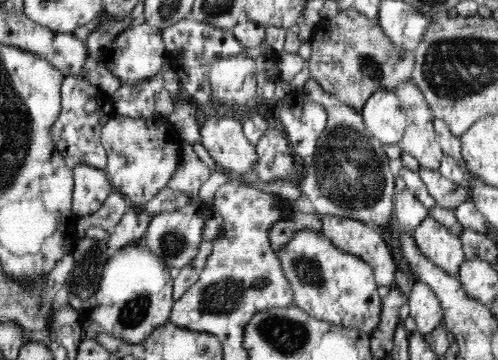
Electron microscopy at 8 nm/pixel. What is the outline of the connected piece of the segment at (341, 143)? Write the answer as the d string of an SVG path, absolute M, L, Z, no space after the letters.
M308 77L304 94L327 109L327 127L317 141L315 154L303 163L305 177L300 181L301 193L306 193L316 212L336 215L370 223L376 227L388 226L395 195L394 173L380 143L365 126L360 111L342 103L336 96L324 91L313 77Z

